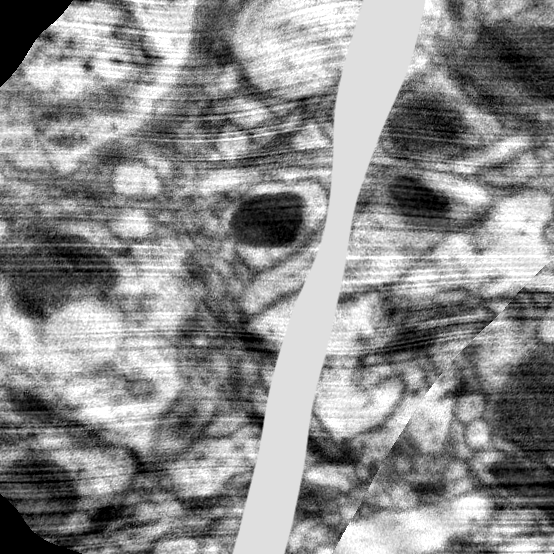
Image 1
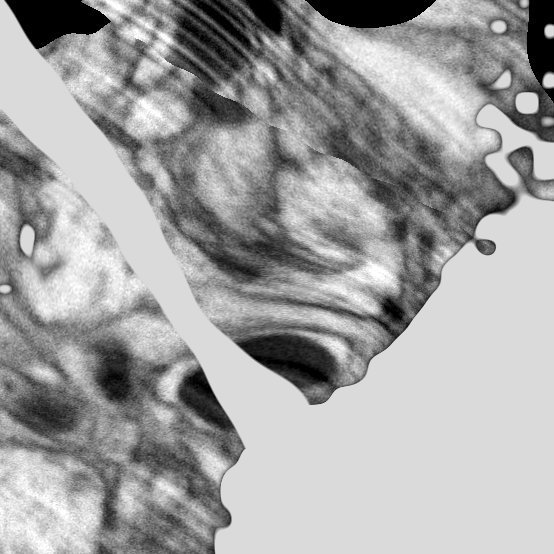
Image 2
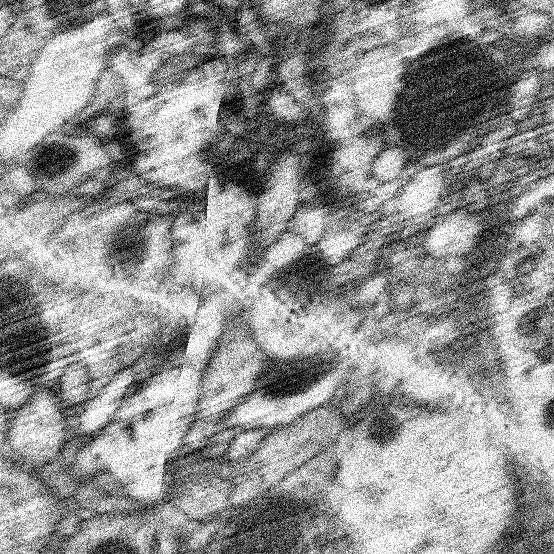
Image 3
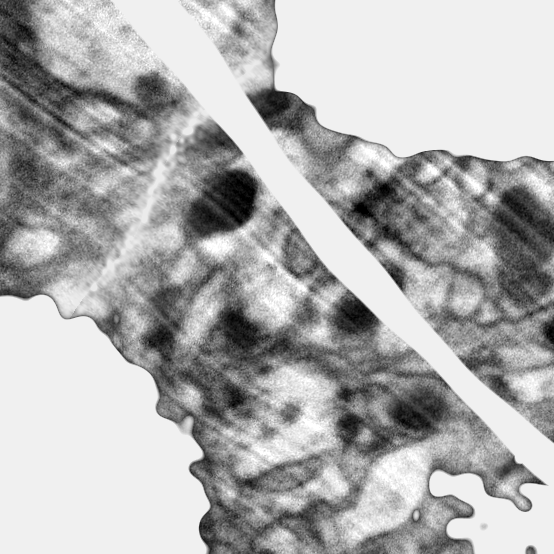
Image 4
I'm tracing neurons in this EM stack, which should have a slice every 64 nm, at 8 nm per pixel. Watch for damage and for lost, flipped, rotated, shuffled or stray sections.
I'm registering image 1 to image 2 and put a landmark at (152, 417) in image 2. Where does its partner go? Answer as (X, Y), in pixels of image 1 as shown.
(299, 165)

